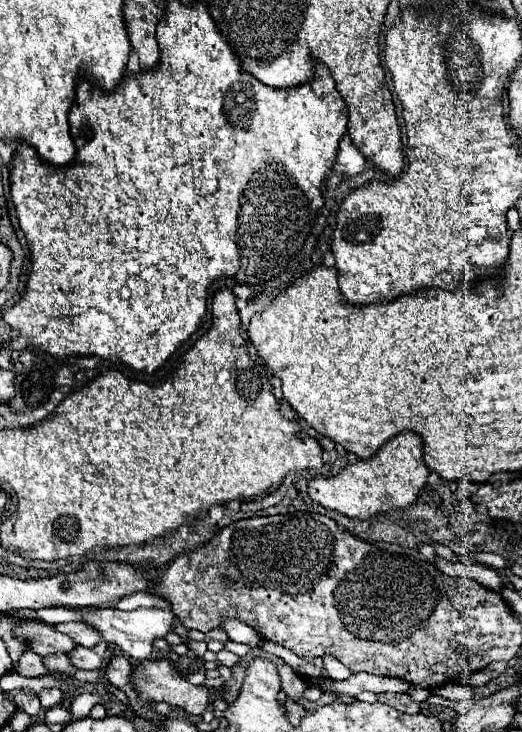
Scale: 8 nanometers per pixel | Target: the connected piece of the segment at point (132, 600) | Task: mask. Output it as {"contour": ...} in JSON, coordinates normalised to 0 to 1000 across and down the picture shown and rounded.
{"contour":[[[264,809],[264,811],[253,811],[253,814],[238,814],[230,817],[222,825],[222,831],[230,833],[257,833],[257,831],[268,831],[268,828],[322,828],[318,820],[310,820],[307,814],[295,814],[295,811],[284,811],[284,809]]]}

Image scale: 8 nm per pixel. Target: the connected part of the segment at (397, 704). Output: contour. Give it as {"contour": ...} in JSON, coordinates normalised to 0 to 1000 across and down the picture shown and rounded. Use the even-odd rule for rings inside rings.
{"contour":[[[728,948],[724,956],[728,959],[739,959],[743,964],[755,964],[766,973],[782,973],[782,975],[808,973],[808,962],[793,959],[782,948]]]}

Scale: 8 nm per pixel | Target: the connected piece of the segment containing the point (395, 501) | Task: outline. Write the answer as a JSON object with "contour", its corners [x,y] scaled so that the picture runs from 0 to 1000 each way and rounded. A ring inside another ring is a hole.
{"contour":[[[770,590],[739,604],[709,628],[686,628],[663,637],[640,653],[609,653],[590,661],[590,675],[602,686],[628,697],[644,697],[667,708],[705,710],[743,697],[789,691],[816,661],[824,642],[812,634],[808,601],[793,590]]]}

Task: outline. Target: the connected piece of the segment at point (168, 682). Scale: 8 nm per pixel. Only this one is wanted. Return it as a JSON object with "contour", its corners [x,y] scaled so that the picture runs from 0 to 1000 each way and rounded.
{"contour":[[[284,902],[257,921],[268,956],[322,959],[352,967],[360,975],[391,975],[402,956],[402,943],[364,934],[322,902]]]}

